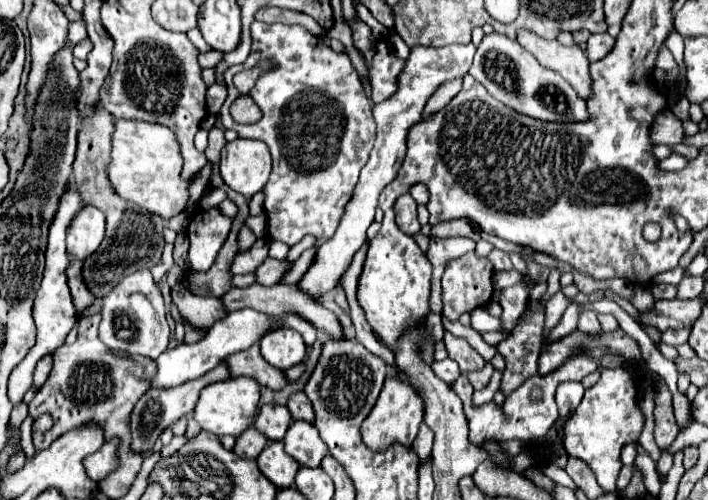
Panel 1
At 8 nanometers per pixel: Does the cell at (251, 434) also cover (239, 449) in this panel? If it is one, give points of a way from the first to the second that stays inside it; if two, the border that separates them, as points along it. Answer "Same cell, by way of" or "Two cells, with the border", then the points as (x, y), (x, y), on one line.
Same cell, by way of (245, 442)

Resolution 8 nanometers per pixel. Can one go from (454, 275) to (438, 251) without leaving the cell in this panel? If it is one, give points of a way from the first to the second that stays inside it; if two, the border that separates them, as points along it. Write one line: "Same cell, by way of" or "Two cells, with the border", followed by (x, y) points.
Two cells, with the border (442, 314), (443, 305), (441, 300), (441, 278), (444, 274), (446, 265), (450, 261), (453, 261), (454, 259), (462, 258), (469, 252), (475, 251)

